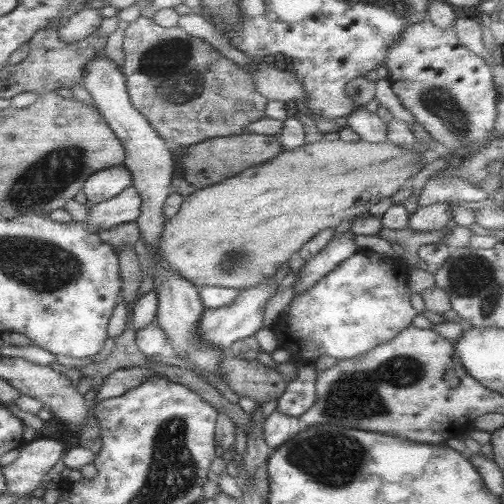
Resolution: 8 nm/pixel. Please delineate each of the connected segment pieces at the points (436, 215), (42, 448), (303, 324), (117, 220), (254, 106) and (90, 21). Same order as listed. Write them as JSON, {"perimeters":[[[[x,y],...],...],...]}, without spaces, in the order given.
{"perimeters":[[[[431,204],[410,215],[408,228],[416,232],[438,232],[452,221],[452,215],[450,204]]],[[[40,435],[36,440],[24,443],[20,455],[12,463],[2,466],[7,482],[4,494],[31,494],[67,449],[64,441],[50,436]]],[[[356,252],[354,256],[350,256],[346,260],[342,261],[334,270],[331,270],[321,278],[314,286],[310,287],[306,292],[301,292],[298,296],[295,296],[291,303],[285,308],[284,314],[280,315],[270,326],[277,338],[278,348],[283,348],[288,351],[291,356],[291,360],[294,362],[306,362],[311,360],[317,360],[320,356],[332,356],[336,360],[348,360],[349,358],[356,358],[362,356],[367,352],[370,352],[373,348],[376,348],[379,344],[392,340],[401,330],[412,326],[412,319],[417,315],[416,309],[410,304],[411,291],[406,283],[408,274],[408,268],[402,264],[396,258],[390,257],[384,253],[369,252],[368,256]]],[[[130,185],[114,198],[94,203],[94,206],[88,209],[88,220],[82,224],[85,224],[90,233],[99,233],[136,221],[140,216],[140,207],[140,195]]],[[[140,15],[124,30],[124,73],[129,100],[165,140],[168,149],[186,148],[214,138],[242,135],[246,127],[264,119],[268,100],[258,94],[251,74],[222,56],[211,44],[186,34],[180,27],[162,28]]],[[[80,8],[59,28],[59,35],[67,43],[82,40],[98,29],[103,18],[99,8]]]]}

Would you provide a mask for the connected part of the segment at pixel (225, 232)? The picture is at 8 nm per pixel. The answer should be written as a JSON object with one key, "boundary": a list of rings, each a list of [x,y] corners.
{"boundary":[[[325,140],[315,142],[315,144],[303,145],[294,150],[282,152],[269,162],[263,163],[248,168],[242,173],[219,182],[218,184],[201,188],[187,197],[184,198],[183,204],[178,210],[178,214],[174,218],[166,220],[166,226],[162,230],[162,236],[159,238],[159,245],[157,251],[146,260],[148,264],[148,274],[154,277],[155,274],[155,260],[163,262],[168,268],[171,268],[176,274],[182,278],[189,280],[200,291],[207,286],[219,286],[222,288],[235,288],[236,290],[247,289],[263,280],[269,279],[276,274],[276,270],[282,264],[288,263],[290,256],[294,252],[298,252],[302,245],[308,240],[312,240],[318,232],[328,230],[328,228],[336,228],[343,220],[348,220],[360,216],[364,211],[368,210],[369,206],[376,204],[383,200],[383,198],[390,198],[396,191],[400,190],[403,186],[409,185],[411,179],[416,173],[422,170],[425,162],[425,152],[428,146],[424,142],[417,140],[416,145],[412,149],[400,149],[397,145],[392,144],[390,141],[386,142],[344,142],[342,140]]]}

